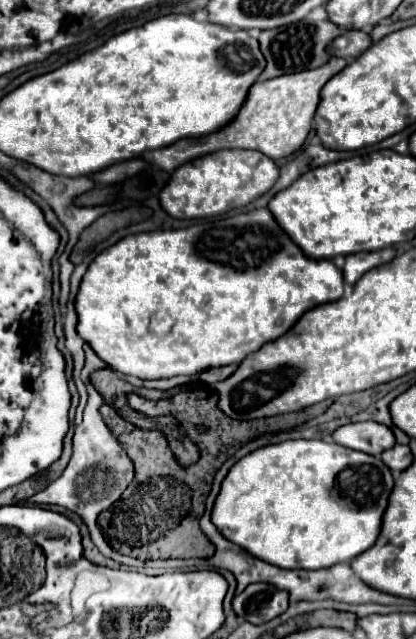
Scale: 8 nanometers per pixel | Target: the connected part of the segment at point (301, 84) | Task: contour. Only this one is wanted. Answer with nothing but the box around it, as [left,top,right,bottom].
[145,58,347,168]

